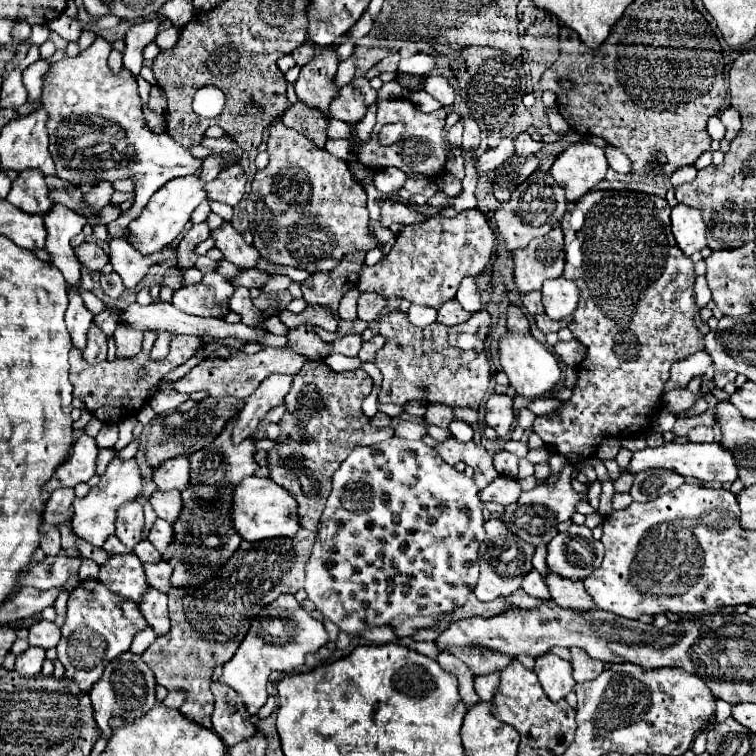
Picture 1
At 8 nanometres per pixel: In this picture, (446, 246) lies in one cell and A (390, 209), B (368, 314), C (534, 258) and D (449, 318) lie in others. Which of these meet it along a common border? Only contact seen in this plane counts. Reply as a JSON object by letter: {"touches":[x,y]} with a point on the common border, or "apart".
{"A":{"touches":[417,223]},"B":{"touches":[375,293]},"C":"apart","D":{"touches":[445,302]}}

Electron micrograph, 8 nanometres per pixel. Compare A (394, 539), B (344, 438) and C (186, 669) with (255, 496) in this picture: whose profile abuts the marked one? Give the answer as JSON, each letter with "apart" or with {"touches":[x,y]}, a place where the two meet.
{"A":"apart","B":{"touches":[293,495]},"C":{"touches":[272,538]}}

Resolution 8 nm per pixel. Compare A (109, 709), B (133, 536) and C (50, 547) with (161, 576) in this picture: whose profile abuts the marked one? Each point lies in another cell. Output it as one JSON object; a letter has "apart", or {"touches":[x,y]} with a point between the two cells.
{"A":"apart","B":"apart","C":"apart"}

